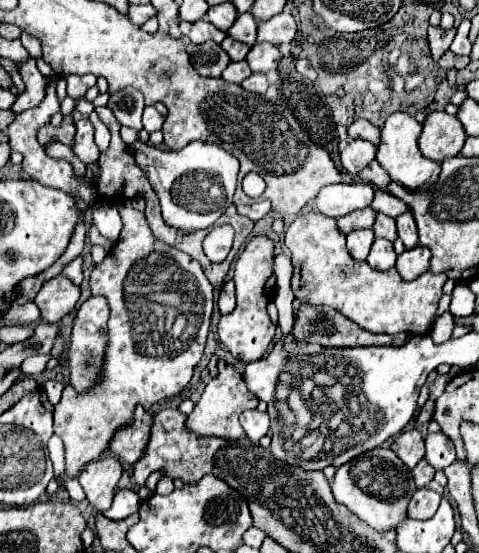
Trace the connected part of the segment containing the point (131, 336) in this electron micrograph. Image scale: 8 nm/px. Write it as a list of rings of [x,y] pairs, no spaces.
[[[131,201],[119,203],[119,213],[123,217],[123,231],[117,239],[117,245],[109,251],[109,255],[99,263],[91,273],[91,293],[103,295],[109,301],[111,317],[109,317],[109,341],[103,359],[103,371],[99,383],[93,389],[83,393],[75,391],[71,385],[63,389],[61,401],[55,405],[55,433],[63,439],[65,445],[65,461],[67,475],[77,477],[81,469],[99,459],[103,451],[107,451],[113,433],[125,425],[131,425],[133,411],[137,405],[149,409],[153,403],[177,395],[185,389],[185,385],[193,377],[193,369],[203,357],[205,339],[211,327],[213,313],[213,287],[207,281],[201,265],[191,259],[187,253],[167,247],[161,239],[157,239],[145,219],[145,213],[131,207]]]

